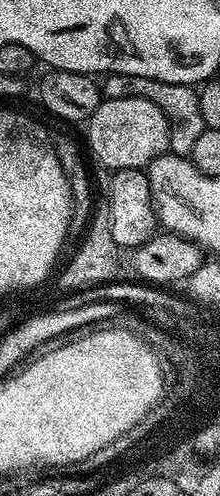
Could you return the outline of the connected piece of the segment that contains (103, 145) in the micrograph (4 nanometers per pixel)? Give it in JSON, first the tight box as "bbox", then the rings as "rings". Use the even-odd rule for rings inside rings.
{"bbox":[86,97,170,170],"rings":[[[127,97],[126,99],[104,99],[86,122],[88,145],[92,153],[108,168],[147,170],[149,163],[170,149],[170,130],[166,115],[150,99]]]}

